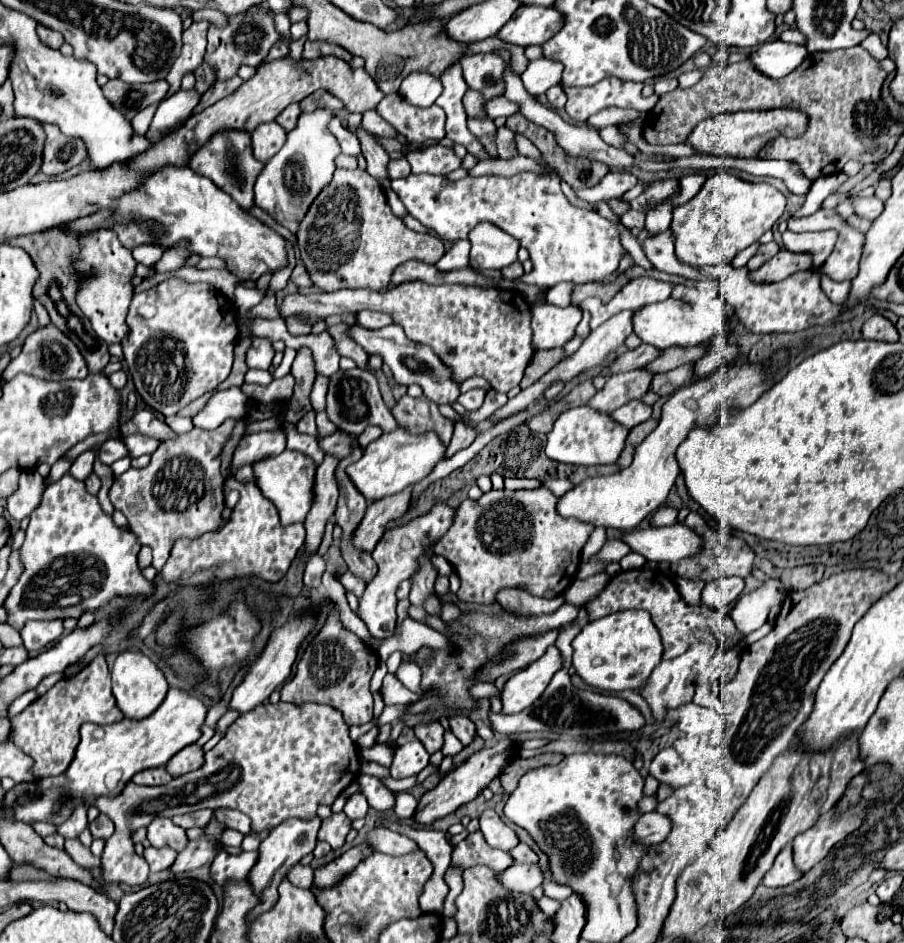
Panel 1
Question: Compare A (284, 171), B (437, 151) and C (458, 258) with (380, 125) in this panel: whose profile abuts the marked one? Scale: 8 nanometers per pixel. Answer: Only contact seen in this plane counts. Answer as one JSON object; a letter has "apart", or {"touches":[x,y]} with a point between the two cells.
{"A":"apart","B":"apart","C":"apart"}

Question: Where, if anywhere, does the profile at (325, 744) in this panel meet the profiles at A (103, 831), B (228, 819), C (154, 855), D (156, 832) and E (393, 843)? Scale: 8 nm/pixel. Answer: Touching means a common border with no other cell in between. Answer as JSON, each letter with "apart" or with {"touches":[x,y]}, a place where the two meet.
{"A":{"touches":[112,823]},"B":{"touches":[240,811]},"C":{"touches":[146,861]},"D":{"touches":[159,816]},"E":"apart"}

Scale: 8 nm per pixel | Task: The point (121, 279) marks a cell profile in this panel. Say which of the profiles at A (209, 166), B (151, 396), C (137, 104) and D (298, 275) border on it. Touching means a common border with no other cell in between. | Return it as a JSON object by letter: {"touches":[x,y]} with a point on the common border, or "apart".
{"A":"apart","B":{"touches":[125,319]},"C":"apart","D":"apart"}

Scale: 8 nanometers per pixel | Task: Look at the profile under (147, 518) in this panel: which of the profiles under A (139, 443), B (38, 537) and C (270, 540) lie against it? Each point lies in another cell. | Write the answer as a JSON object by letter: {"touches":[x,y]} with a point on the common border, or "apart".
{"A":{"touches":[122,473]},"B":{"touches":[136,536]},"C":{"touches":[189,538]}}

